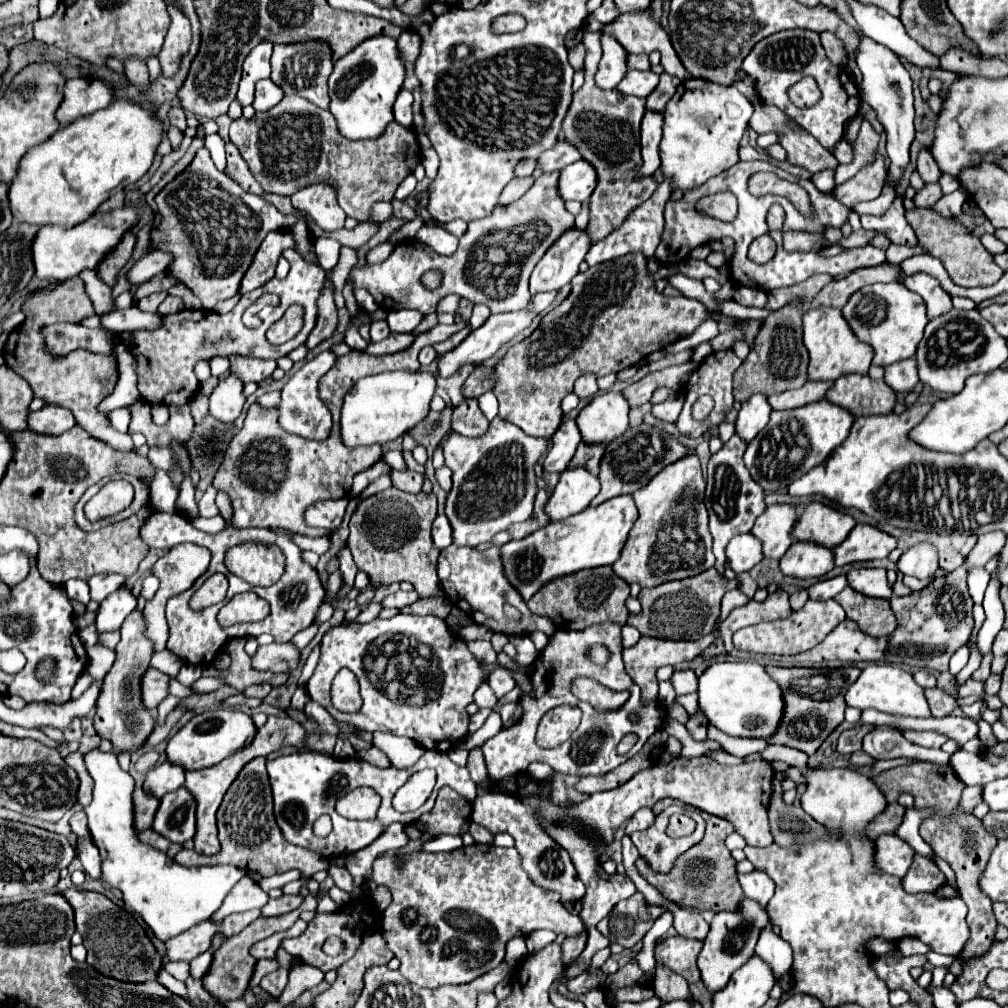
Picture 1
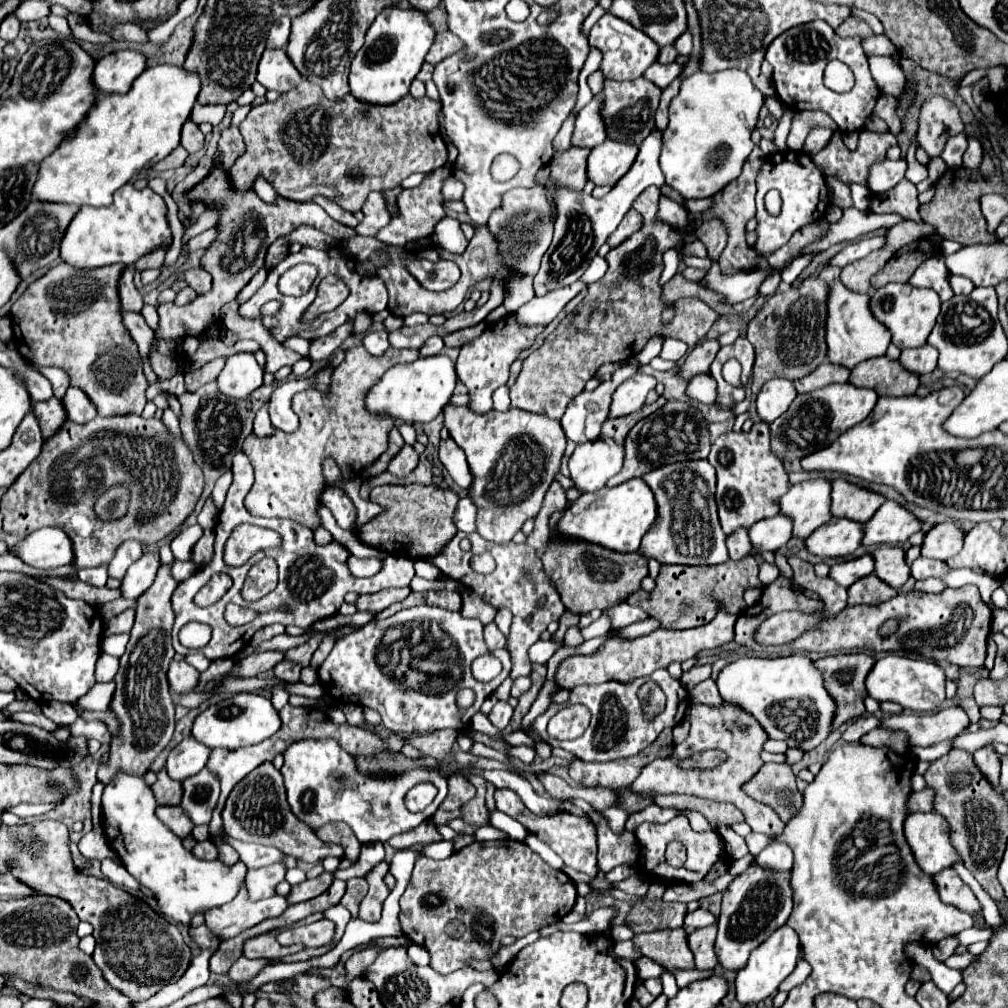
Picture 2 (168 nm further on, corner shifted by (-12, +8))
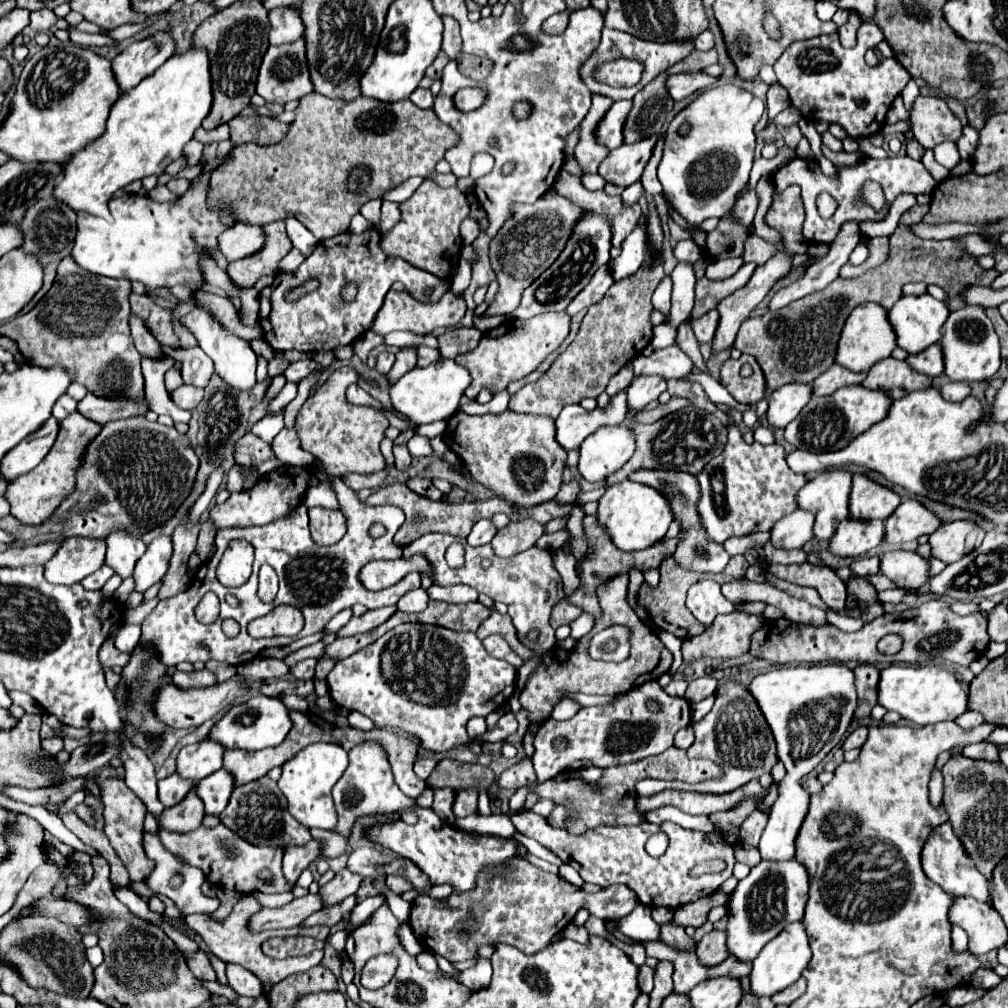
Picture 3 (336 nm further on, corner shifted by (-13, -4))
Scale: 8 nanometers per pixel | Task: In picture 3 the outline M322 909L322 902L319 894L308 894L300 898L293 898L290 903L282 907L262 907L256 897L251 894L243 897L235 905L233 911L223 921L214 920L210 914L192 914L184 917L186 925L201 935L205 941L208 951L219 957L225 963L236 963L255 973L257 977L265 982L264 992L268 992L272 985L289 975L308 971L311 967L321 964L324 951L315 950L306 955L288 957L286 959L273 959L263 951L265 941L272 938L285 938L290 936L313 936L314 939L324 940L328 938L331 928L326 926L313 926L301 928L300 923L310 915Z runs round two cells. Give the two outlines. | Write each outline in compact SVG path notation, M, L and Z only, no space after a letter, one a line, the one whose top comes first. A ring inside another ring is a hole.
M251 894L243 895L243 897L235 905L233 911L223 921L214 920L210 914L192 914L188 917L184 917L186 925L188 925L193 931L201 935L203 941L205 941L208 951L219 957L219 959L225 963L236 963L249 969L249 971L255 973L257 977L265 982L264 992L268 992L272 985L280 983L280 981L288 977L289 975L308 971L311 967L315 967L321 964L324 951L315 950L307 953L306 955L298 955L294 957L288 957L286 959L273 959L268 957L263 951L265 941L272 938L285 938L290 936L313 936L314 939L324 940L328 938L331 928L326 926L313 926L308 928L301 928L301 926L293 928L283 928L276 930L269 930L262 933L252 933L248 931L248 920L253 913L260 910L262 906L260 902L256 901L256 897L252 897Z
M319 894L293 898L290 903L282 905L282 907L262 907L249 917L248 931L262 933L269 930L297 927L305 918L321 909L322 902Z

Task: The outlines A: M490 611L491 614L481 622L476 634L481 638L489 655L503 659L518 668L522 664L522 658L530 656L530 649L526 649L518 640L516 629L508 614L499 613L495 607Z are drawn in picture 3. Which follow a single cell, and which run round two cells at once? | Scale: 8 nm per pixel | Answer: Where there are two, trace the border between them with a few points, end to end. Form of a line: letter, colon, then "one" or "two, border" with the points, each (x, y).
A: two, border (481, 639), (489, 634), (497, 633), (522, 657)

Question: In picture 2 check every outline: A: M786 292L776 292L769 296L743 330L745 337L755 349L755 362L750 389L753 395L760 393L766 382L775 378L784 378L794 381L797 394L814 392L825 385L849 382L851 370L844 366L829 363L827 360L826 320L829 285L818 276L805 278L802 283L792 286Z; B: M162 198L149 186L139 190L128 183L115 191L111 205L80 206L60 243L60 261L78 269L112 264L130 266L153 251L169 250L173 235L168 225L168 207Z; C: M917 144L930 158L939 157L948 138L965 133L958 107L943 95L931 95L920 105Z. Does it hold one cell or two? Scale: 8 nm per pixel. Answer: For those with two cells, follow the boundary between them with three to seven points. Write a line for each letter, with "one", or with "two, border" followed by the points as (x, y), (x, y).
A: two, border (826, 360), (822, 361), (805, 376), (801, 376), (794, 381)
B: one
C: one

